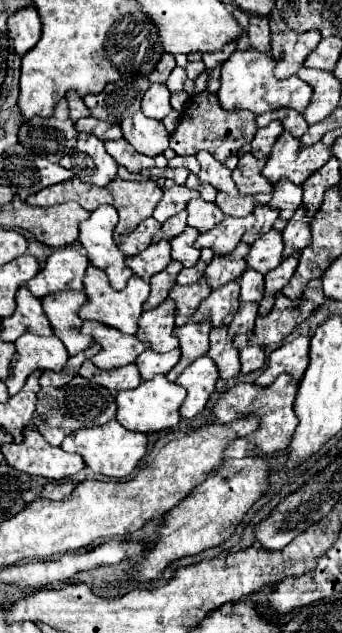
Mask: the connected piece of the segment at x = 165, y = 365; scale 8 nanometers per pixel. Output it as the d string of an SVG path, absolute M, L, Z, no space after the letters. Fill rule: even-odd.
M146 349L142 355L138 355L136 365L142 379L150 379L158 373L168 373L178 361L180 361L180 349L172 349L168 353L156 353Z

